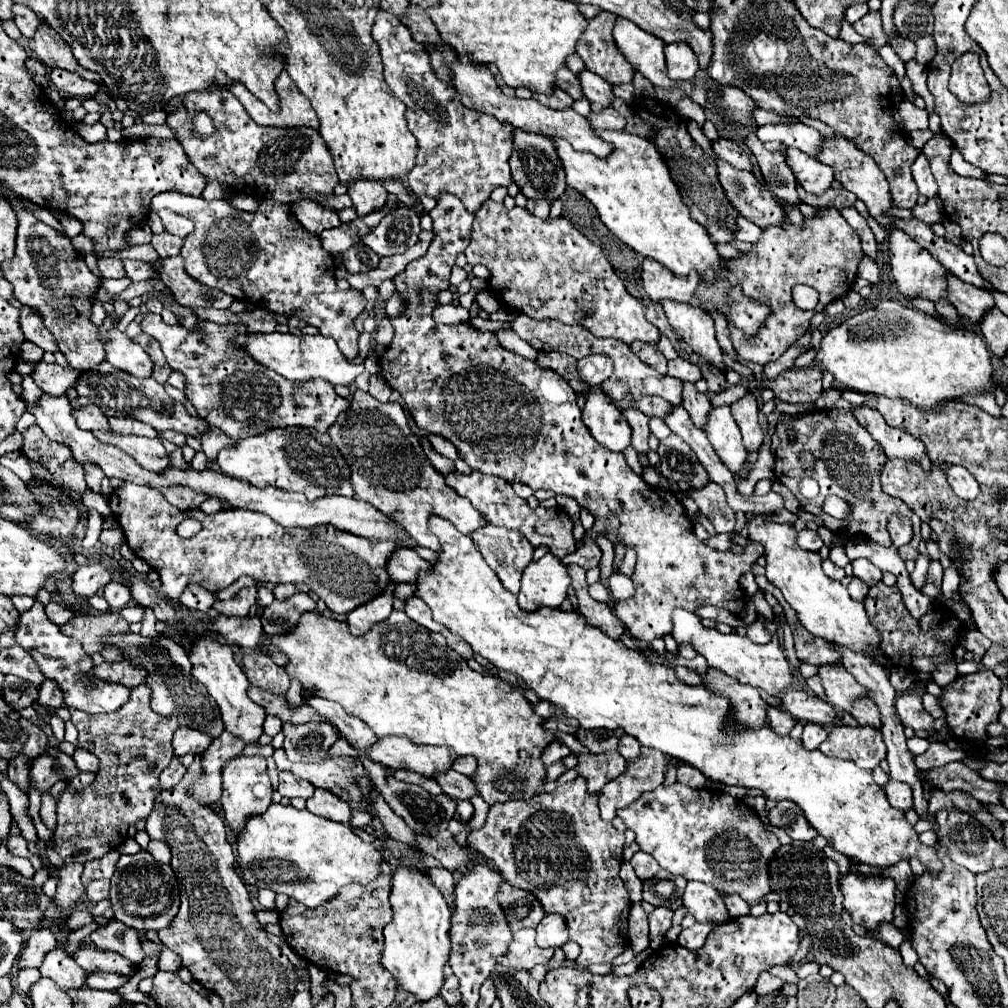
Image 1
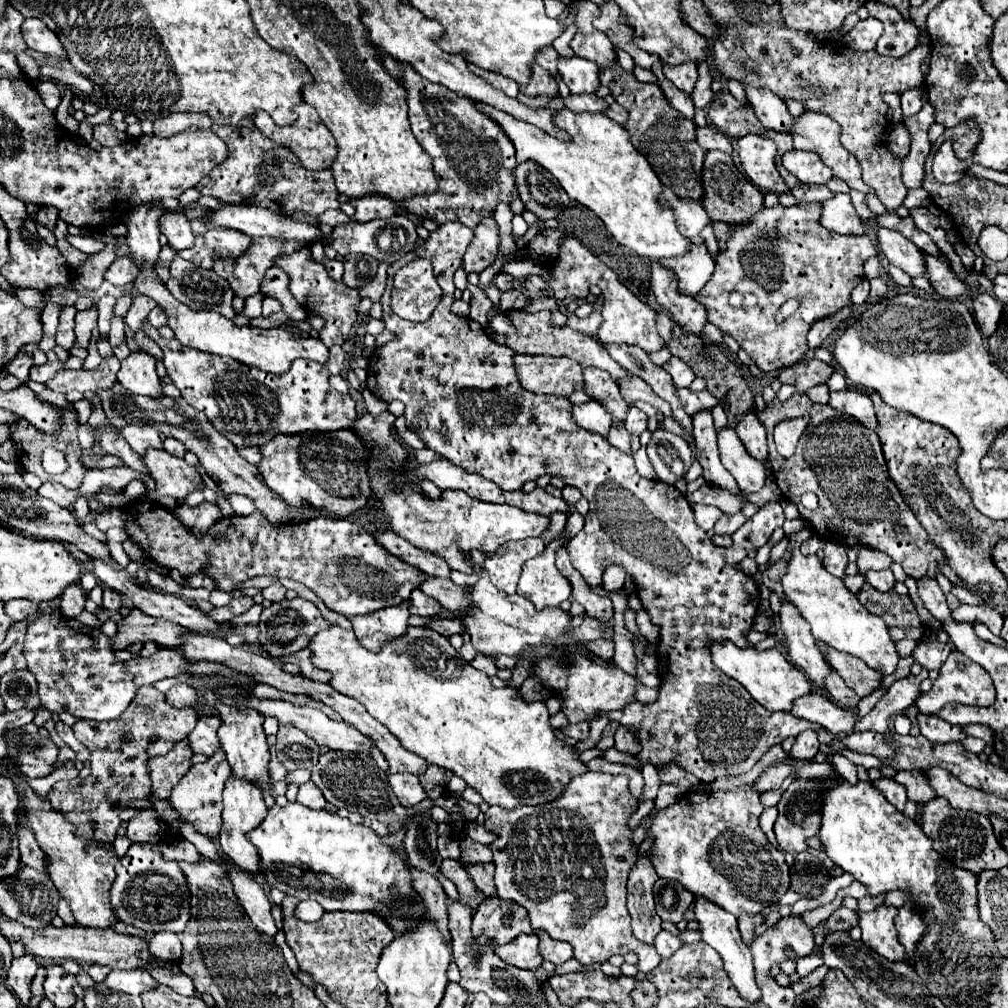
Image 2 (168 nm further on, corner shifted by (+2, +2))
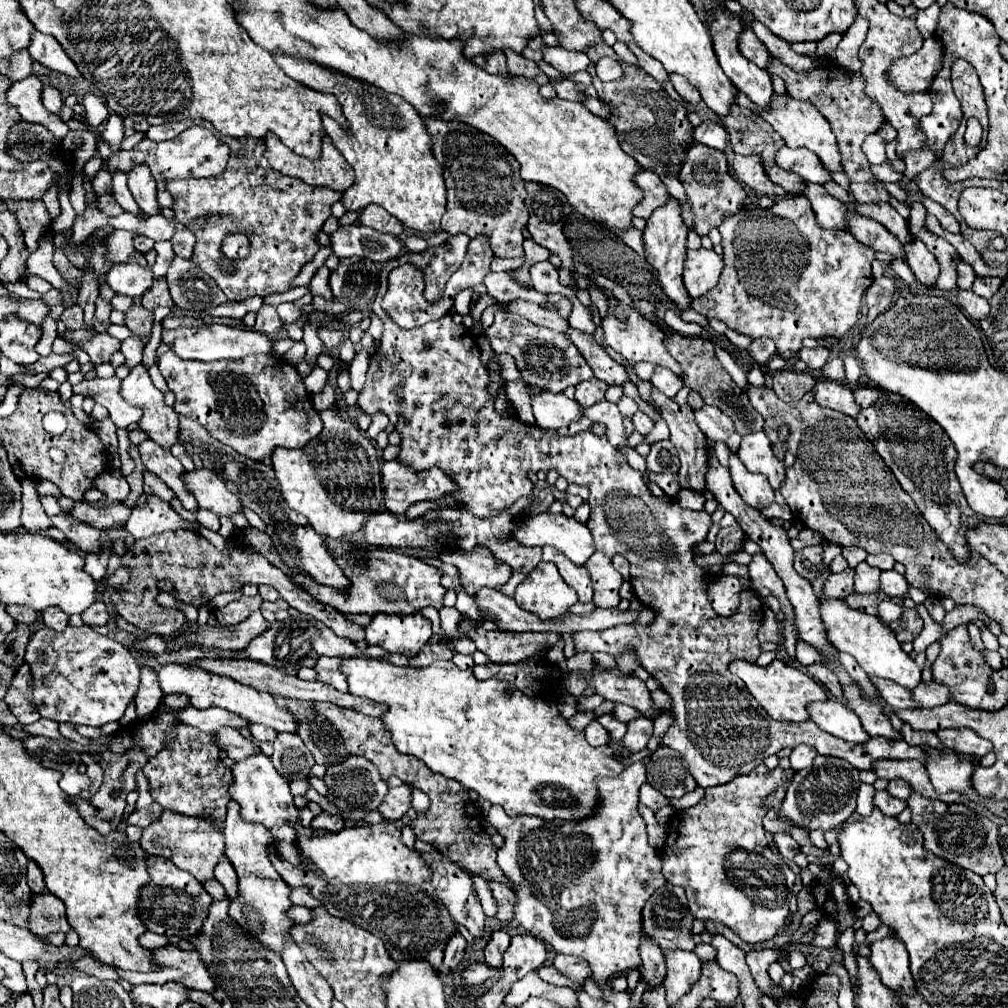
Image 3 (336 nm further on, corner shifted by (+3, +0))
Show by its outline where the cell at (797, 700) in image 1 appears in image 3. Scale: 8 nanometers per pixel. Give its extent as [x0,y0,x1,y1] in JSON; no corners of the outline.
[809,699,869,743]

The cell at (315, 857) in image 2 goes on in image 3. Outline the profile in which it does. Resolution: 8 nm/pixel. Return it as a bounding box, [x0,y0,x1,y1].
[275,823,457,969]

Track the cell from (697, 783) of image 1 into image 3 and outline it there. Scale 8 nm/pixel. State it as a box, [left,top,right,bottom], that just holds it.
[647,745,697,799]

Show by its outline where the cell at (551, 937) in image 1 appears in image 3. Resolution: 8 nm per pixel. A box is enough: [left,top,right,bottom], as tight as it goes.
[553,955,593,985]

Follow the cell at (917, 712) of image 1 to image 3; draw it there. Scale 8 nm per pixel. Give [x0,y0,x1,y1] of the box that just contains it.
[937,729,993,759]

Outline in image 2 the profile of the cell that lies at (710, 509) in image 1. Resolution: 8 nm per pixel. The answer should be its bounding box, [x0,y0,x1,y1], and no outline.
[714,513,746,535]

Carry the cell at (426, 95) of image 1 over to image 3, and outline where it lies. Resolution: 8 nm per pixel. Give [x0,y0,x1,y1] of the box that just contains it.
[423,119,529,257]

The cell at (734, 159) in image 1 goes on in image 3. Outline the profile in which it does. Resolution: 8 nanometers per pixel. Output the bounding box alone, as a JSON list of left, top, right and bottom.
[693,121,727,151]

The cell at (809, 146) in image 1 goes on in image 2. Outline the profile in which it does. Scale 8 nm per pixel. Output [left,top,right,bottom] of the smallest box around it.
[746,87,794,135]

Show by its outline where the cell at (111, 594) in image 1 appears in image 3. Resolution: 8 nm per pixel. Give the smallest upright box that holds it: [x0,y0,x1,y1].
[81,601,109,627]

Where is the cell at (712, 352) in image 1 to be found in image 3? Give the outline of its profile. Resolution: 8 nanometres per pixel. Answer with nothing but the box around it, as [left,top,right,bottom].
[643,197,691,309]

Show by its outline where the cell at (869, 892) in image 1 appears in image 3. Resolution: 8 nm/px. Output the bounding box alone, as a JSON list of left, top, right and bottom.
[871,937,915,995]

